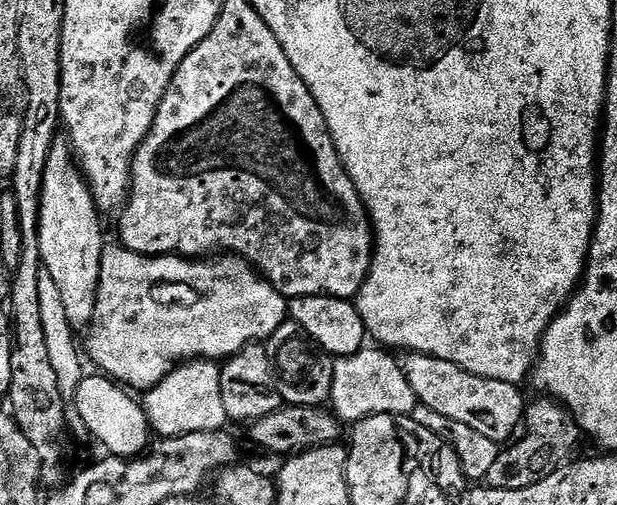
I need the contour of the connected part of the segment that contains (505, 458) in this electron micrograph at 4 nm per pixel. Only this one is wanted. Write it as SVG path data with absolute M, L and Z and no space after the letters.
M537 398L541 399L534 403L532 400L526 406L519 438L510 442L499 457L495 457L495 465L491 465L491 473L487 473L484 480L488 486L495 489L527 489L527 485L535 485L535 481L543 481L543 477L551 477L555 469L564 467L572 456L569 454L576 449L577 438L582 438L583 432L573 415L555 399Z

